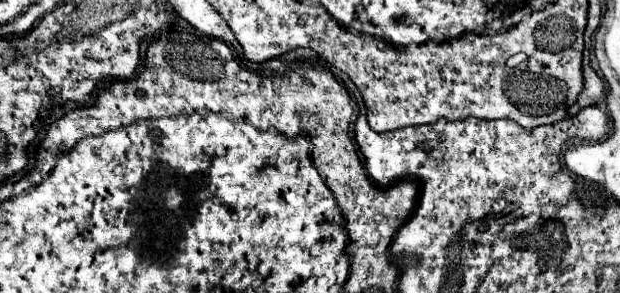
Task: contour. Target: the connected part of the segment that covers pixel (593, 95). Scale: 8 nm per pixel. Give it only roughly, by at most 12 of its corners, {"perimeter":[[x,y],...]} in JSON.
{"perimeter":[[584,63],[584,89],[576,109],[598,105],[604,81]]}

